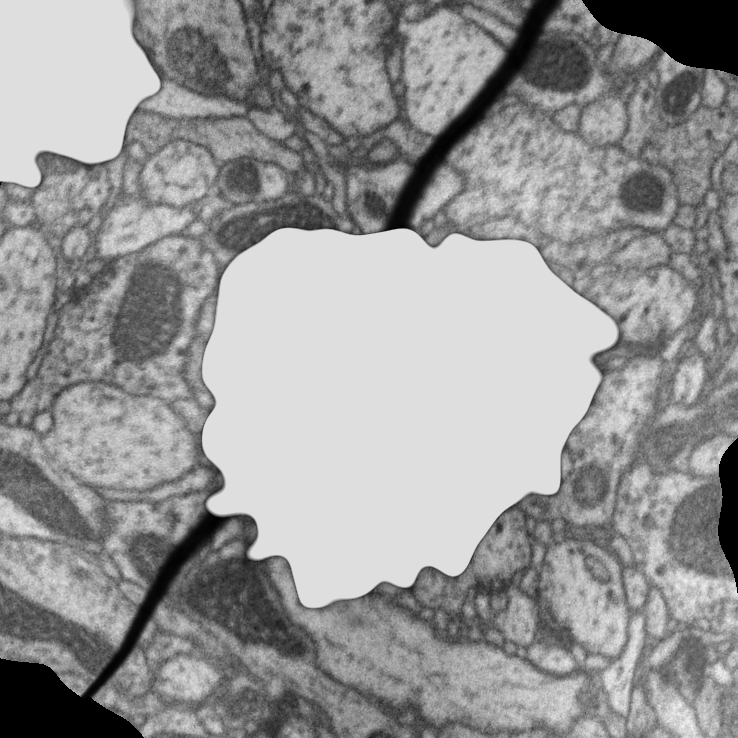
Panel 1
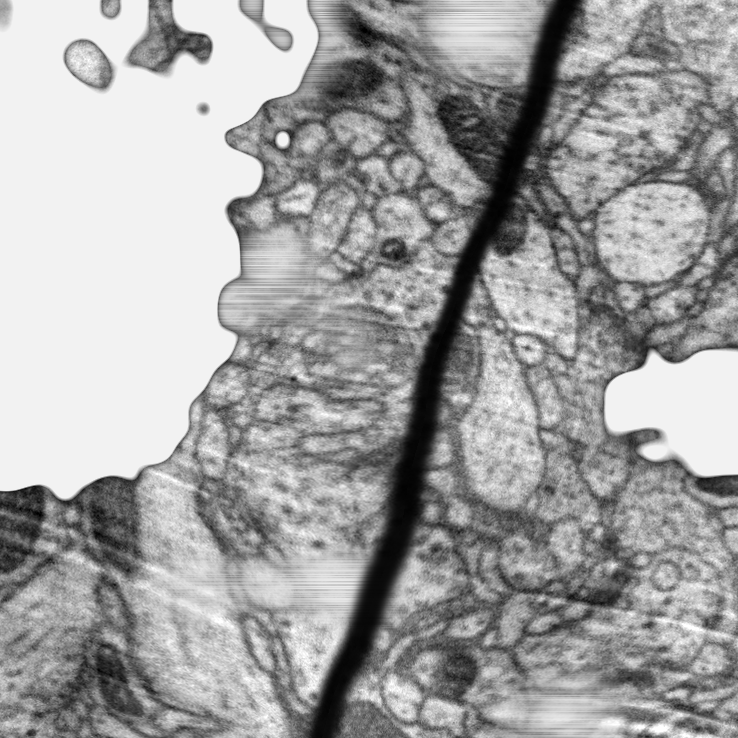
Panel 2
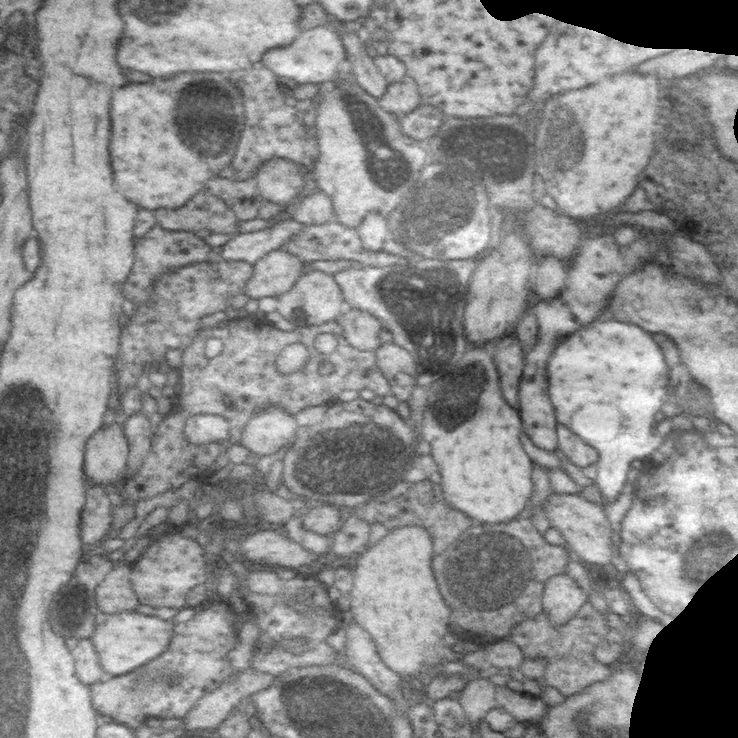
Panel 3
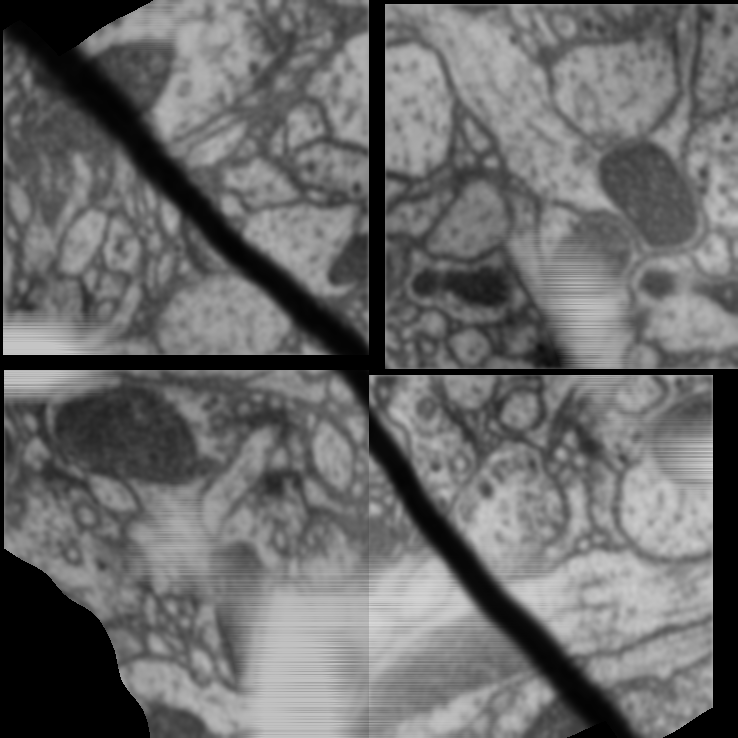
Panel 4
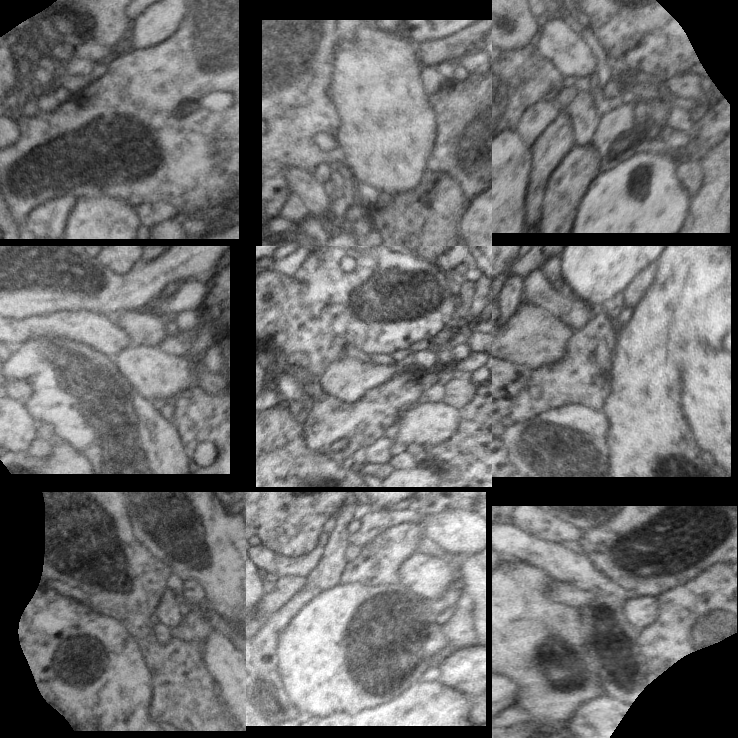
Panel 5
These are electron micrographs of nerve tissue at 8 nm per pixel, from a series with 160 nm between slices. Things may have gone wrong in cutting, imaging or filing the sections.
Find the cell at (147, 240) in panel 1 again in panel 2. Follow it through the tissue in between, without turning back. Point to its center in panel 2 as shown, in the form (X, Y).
(381, 15)

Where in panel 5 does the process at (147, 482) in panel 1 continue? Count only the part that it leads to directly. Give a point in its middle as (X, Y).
(354, 645)

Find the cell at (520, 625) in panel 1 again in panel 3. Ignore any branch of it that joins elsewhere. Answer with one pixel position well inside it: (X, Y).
(114, 594)

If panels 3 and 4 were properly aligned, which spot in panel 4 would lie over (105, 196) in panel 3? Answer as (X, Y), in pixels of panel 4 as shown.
(628, 568)

